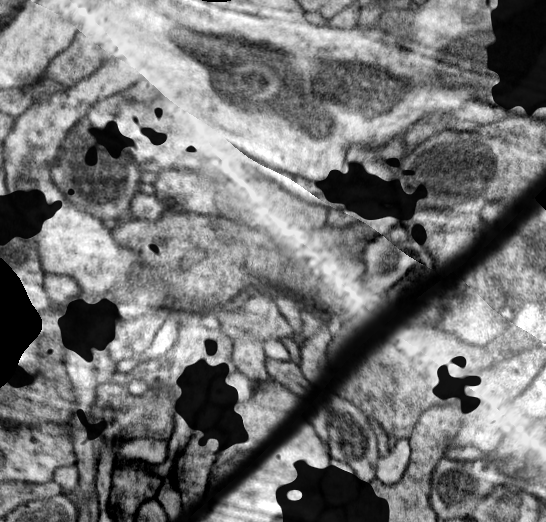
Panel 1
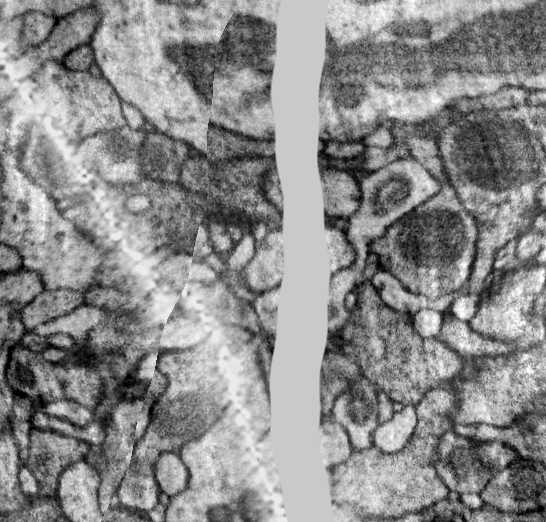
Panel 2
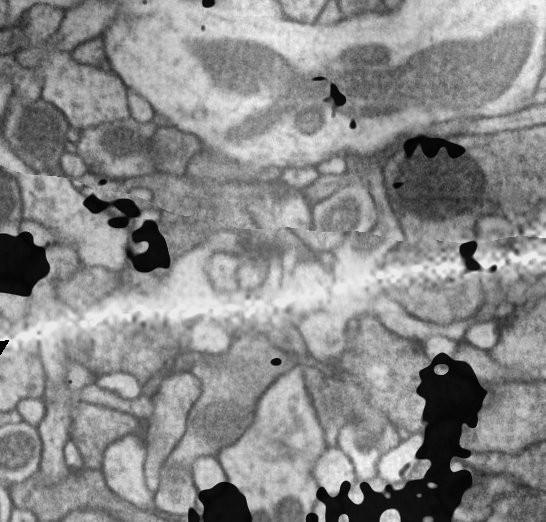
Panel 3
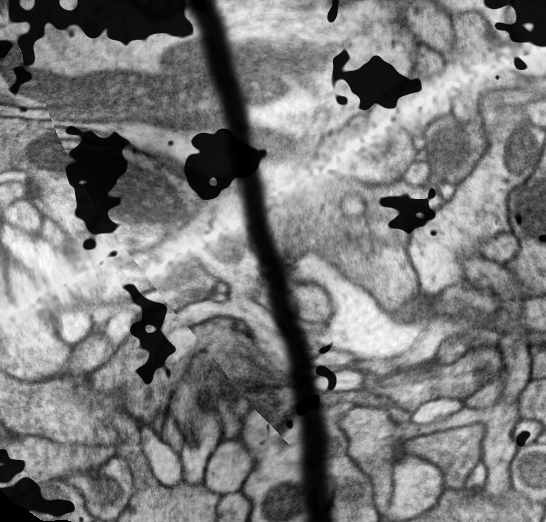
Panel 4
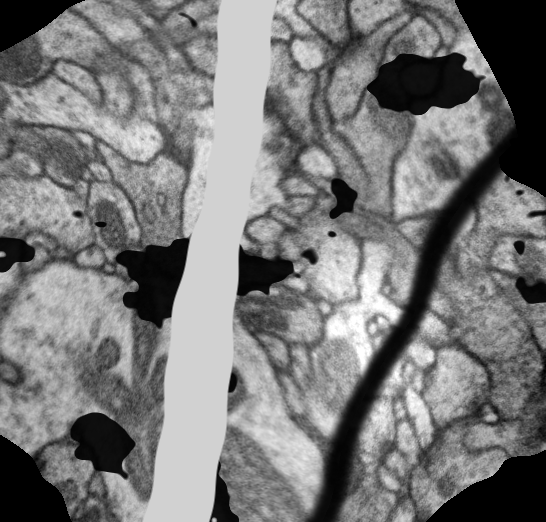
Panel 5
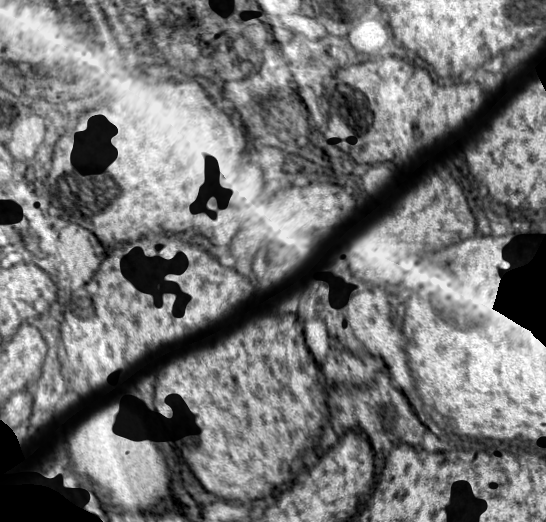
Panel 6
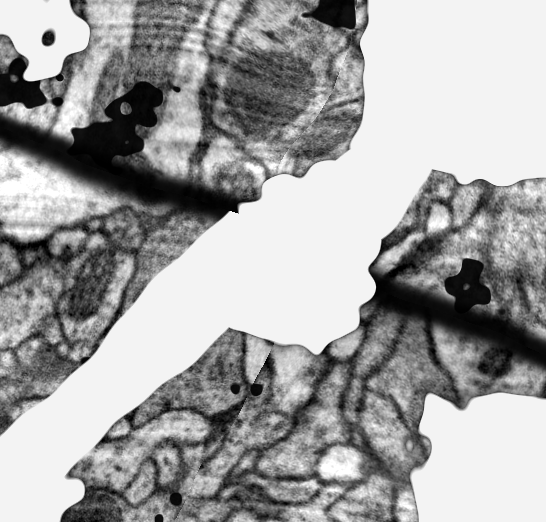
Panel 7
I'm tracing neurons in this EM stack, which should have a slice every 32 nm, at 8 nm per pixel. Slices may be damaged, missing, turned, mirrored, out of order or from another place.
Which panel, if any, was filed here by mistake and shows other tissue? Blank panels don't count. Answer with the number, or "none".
6

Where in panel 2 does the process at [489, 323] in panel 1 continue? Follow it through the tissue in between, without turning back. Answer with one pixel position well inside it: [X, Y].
[506, 311]

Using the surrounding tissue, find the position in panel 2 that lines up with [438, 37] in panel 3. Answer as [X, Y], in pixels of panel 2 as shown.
[480, 10]

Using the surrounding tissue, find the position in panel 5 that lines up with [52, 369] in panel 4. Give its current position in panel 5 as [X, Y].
[463, 356]

